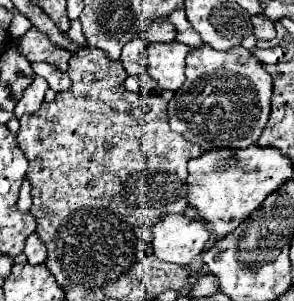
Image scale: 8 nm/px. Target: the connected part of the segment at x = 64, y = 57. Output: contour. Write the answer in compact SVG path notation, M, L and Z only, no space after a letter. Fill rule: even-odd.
M34 27L28 33L24 33L16 41L16 45L22 49L22 53L26 55L26 59L30 63L32 61L46 61L46 63L54 65L60 71L68 69L68 61L70 61L72 53L68 49L62 49L56 43L52 43L48 39L48 35L44 35L42 31L38 31Z

